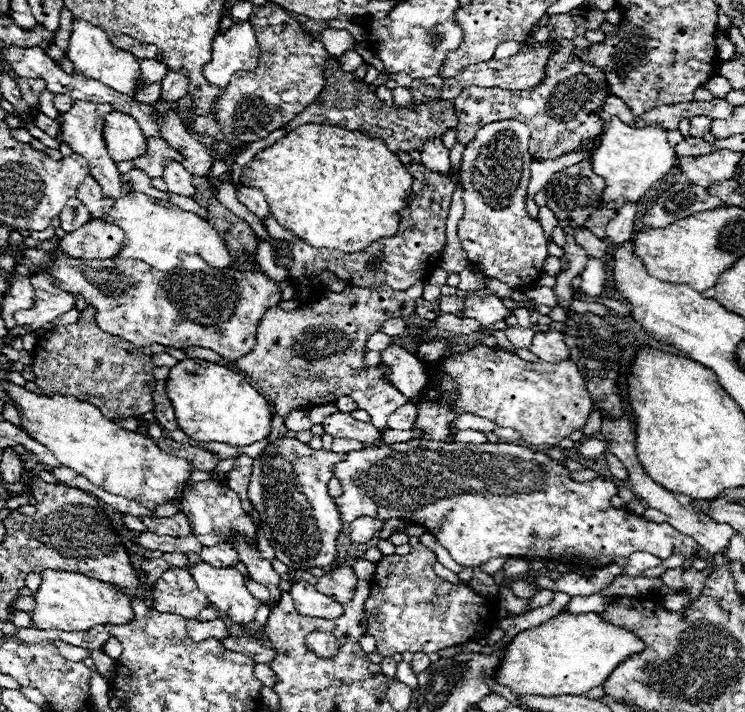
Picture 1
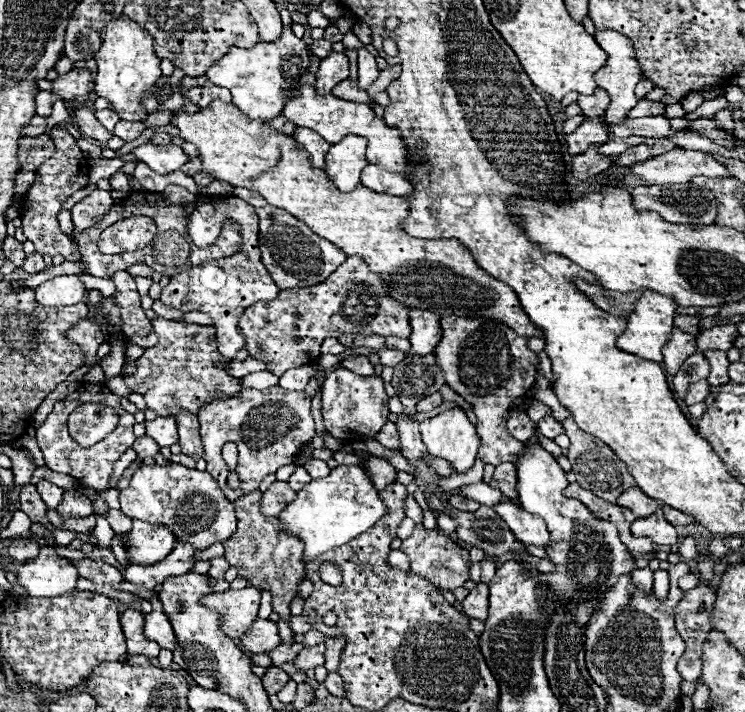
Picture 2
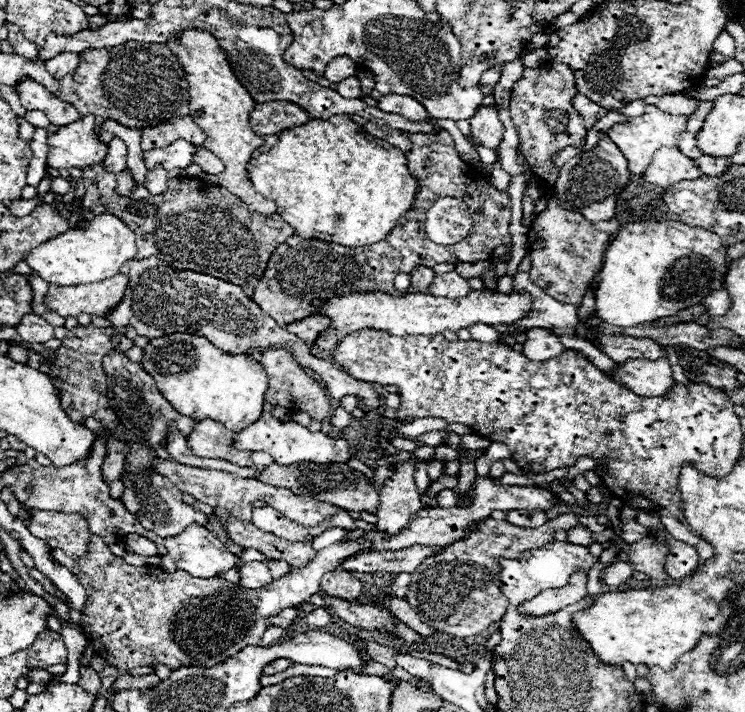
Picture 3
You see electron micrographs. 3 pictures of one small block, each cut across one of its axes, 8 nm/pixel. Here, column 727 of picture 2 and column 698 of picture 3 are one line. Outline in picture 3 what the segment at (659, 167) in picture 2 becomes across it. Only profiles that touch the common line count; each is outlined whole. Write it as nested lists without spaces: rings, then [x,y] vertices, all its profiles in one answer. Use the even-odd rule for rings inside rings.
[[[660,148],[656,150],[648,172],[644,172],[644,180],[662,188],[668,188],[680,180],[696,180],[702,172],[696,168],[694,160],[688,160],[678,148]]]

